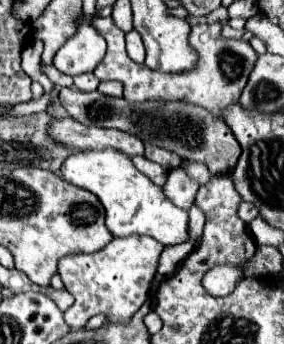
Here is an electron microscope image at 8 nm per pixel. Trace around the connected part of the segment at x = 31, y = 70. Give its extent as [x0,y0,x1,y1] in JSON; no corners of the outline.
[21,38,52,92]

